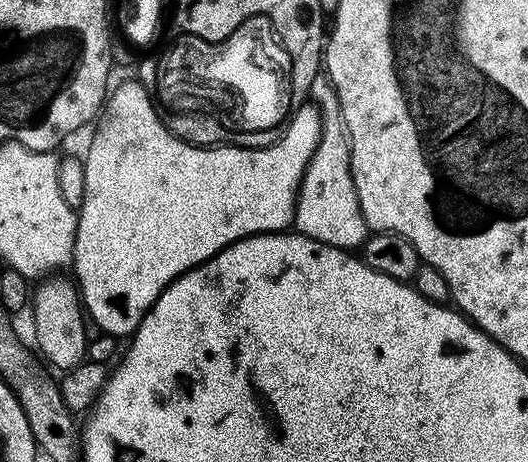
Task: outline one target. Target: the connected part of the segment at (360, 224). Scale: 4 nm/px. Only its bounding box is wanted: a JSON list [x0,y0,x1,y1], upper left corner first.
[293,73,369,252]

